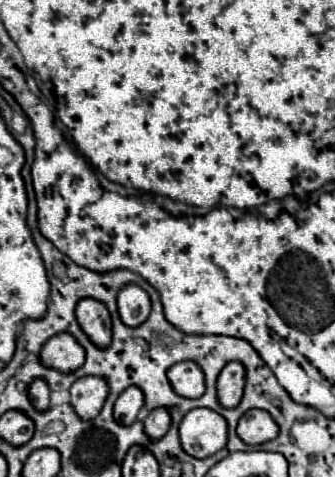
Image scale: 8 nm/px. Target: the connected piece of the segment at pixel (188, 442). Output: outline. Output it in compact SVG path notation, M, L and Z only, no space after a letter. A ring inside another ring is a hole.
M192 409L180 423L180 441L188 455L204 459L226 445L228 423L214 409Z

